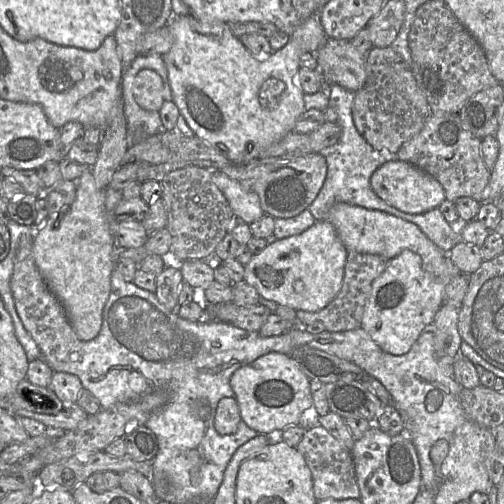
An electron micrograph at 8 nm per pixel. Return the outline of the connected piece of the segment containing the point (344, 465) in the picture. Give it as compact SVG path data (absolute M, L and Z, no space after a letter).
M322 425L307 429L296 449L304 457L312 473L313 491L317 500L360 499L361 493L351 451L342 446Z

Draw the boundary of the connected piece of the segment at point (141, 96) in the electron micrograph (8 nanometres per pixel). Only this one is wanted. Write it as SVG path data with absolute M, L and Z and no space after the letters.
M151 69L140 70L134 80L133 95L143 109L159 111L164 102L161 76Z

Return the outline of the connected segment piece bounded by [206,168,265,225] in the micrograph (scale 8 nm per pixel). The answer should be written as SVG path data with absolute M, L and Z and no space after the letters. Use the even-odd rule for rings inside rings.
M206 169L211 172L213 182L226 197L236 217L250 225L265 214L255 192L244 188L237 180L231 179L219 169Z

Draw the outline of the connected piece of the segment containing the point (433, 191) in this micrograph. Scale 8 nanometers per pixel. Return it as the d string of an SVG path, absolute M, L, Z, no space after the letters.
M401 160L381 165L371 176L371 188L390 206L409 214L422 214L438 208L446 200L442 185L422 169Z

